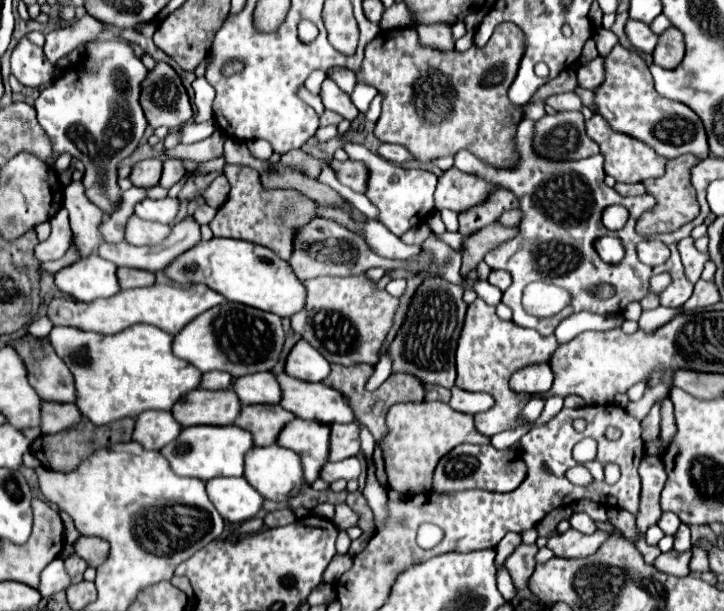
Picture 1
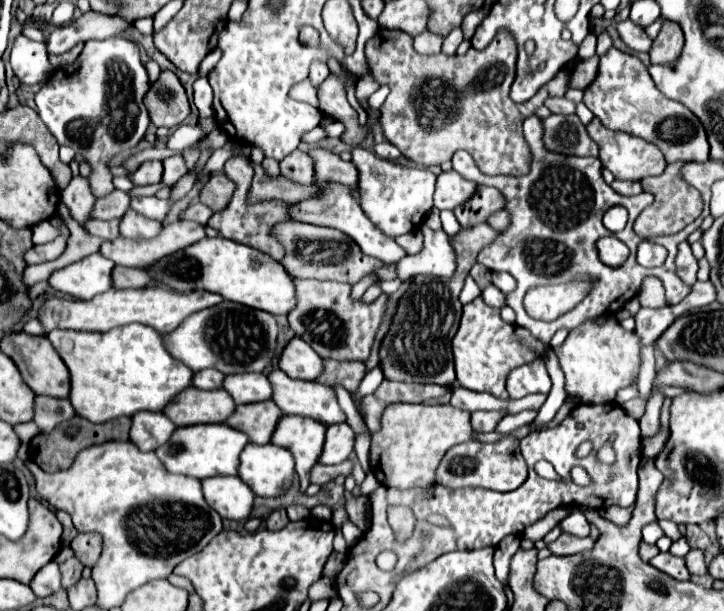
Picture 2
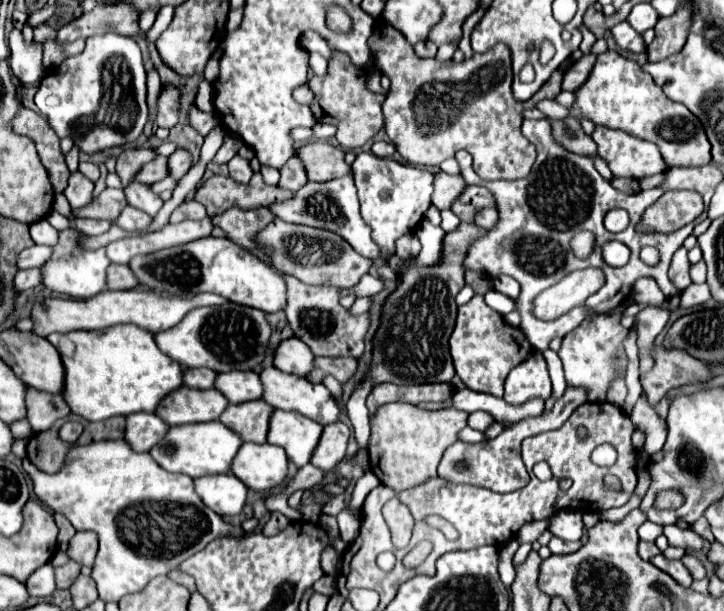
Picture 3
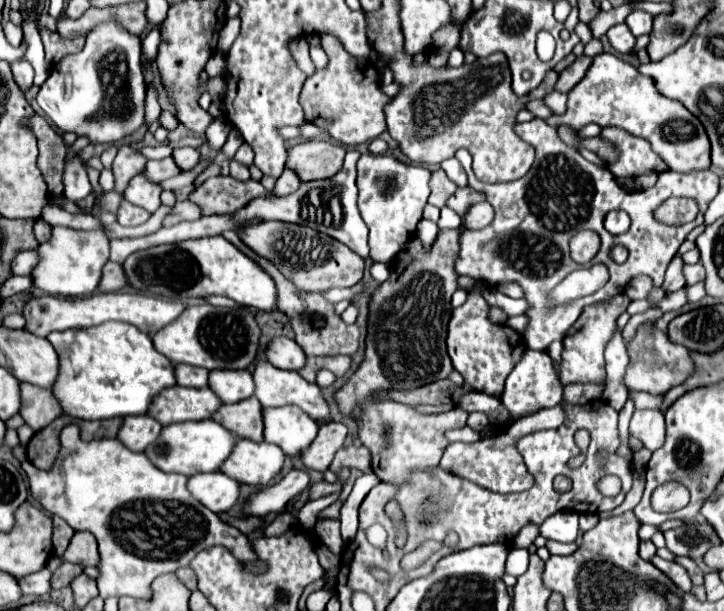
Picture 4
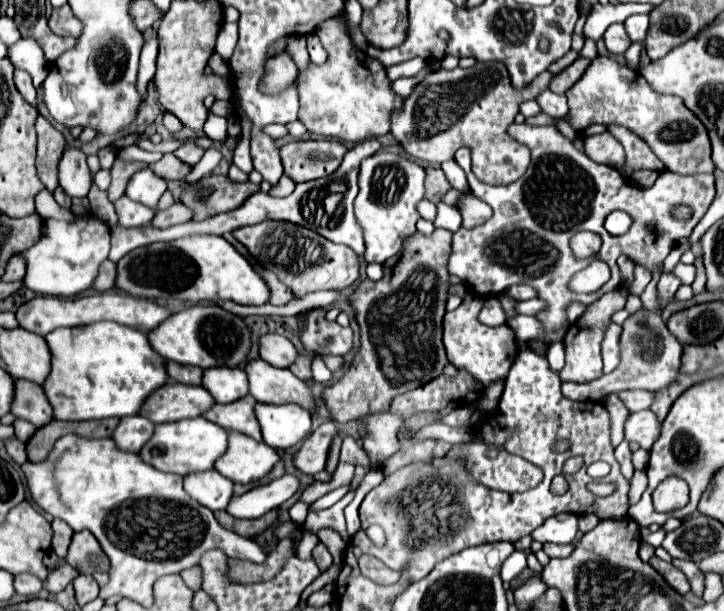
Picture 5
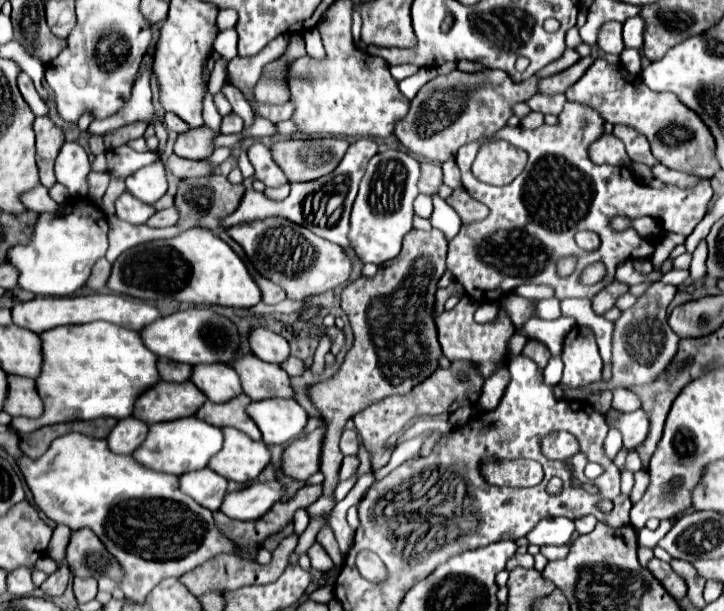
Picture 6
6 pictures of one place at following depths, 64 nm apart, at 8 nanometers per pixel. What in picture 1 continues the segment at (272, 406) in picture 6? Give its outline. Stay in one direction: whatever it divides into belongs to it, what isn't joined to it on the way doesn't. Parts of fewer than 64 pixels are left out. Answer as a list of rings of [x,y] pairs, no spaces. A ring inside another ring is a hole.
[[[294,418],[288,424],[288,428],[280,432],[278,444],[300,454],[308,484],[312,484],[320,476],[324,464],[330,462],[328,460],[330,426],[324,426],[320,422]]]

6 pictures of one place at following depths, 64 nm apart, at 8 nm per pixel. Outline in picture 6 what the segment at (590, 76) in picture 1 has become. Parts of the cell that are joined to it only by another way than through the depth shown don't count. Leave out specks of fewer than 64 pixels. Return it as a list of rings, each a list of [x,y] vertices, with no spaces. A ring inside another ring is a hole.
[[[580,58],[574,66],[566,68],[560,74],[554,74],[550,78],[544,78],[540,82],[540,92],[544,94],[560,94],[564,90],[568,90],[574,82],[578,82],[582,78],[582,74],[588,70],[588,66],[594,62],[594,58]]]

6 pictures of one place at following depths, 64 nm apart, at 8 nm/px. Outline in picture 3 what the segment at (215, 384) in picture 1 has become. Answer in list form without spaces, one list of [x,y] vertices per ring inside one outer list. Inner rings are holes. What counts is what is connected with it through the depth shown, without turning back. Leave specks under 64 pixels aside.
[[[184,368],[186,378],[184,378],[184,386],[192,386],[192,388],[212,388],[214,386],[214,378],[216,374],[210,368]]]

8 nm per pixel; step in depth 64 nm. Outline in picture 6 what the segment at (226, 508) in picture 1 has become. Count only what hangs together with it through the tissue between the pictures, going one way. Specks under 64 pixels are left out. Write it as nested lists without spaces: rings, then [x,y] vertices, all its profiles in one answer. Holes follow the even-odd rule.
[[[210,468],[186,472],[180,476],[180,490],[208,510],[218,510],[228,492],[228,480]]]

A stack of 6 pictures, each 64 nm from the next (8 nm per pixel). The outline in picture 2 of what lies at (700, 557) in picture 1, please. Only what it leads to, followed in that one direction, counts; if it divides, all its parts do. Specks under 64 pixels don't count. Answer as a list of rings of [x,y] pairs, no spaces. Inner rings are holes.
[[[694,548],[686,554],[686,566],[690,570],[690,574],[706,574],[708,568],[706,568],[706,562],[704,562],[704,552]]]

